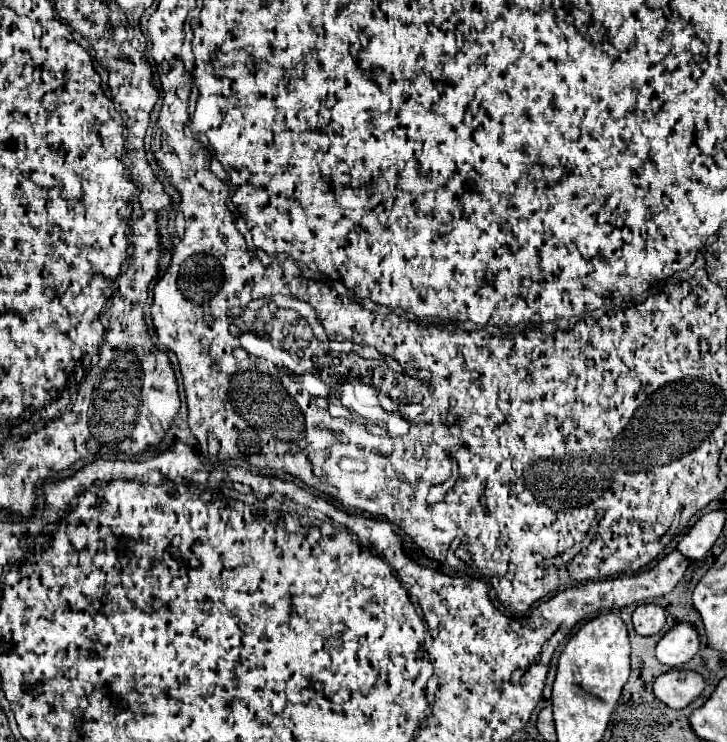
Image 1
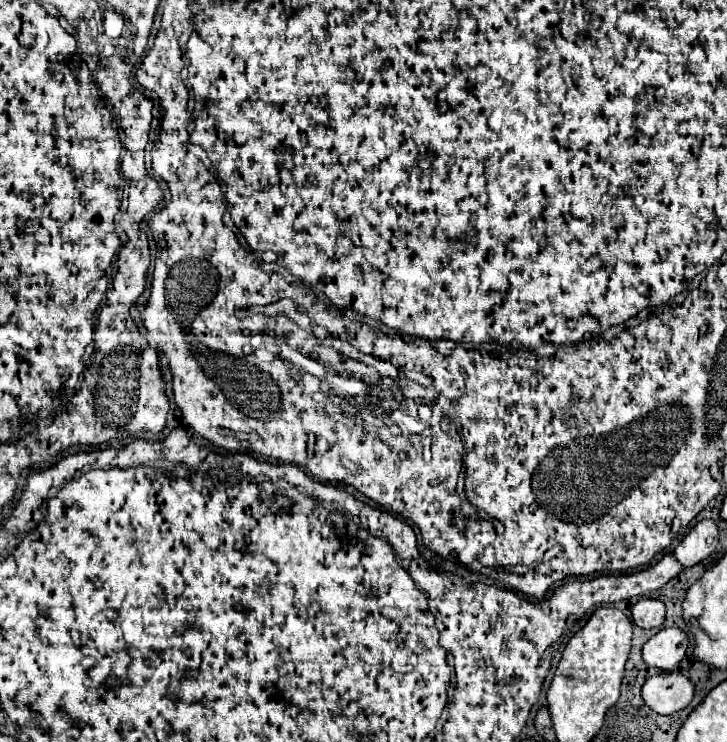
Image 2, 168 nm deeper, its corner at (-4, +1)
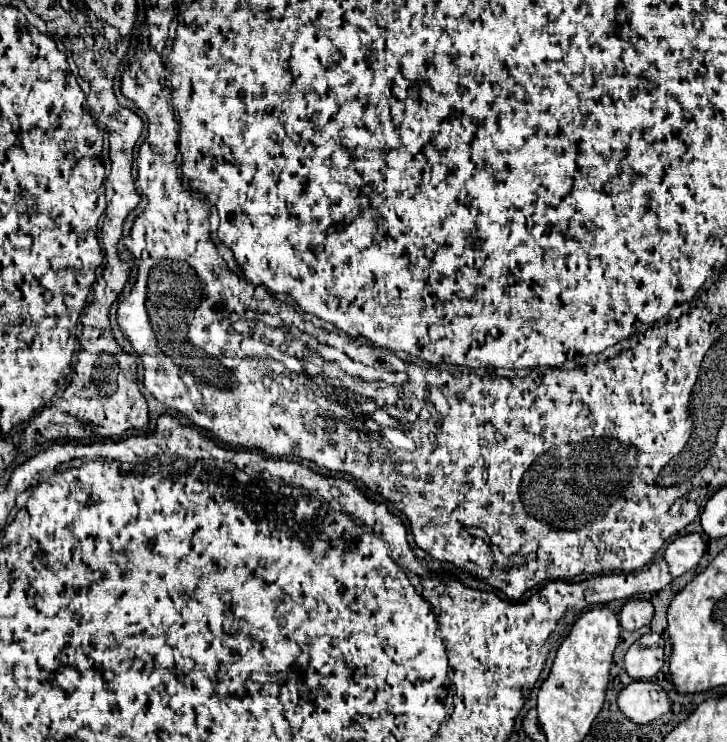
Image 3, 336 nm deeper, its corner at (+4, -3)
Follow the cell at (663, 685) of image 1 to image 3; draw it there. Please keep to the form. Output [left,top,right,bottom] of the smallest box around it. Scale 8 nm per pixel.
[618,681,670,725]

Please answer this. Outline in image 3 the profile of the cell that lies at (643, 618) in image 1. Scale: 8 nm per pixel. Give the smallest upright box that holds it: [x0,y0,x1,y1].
[620,599,654,631]

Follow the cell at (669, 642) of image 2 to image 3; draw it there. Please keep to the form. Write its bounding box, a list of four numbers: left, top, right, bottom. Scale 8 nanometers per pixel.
[624,633,664,681]

